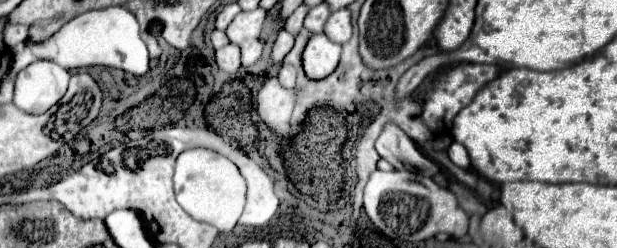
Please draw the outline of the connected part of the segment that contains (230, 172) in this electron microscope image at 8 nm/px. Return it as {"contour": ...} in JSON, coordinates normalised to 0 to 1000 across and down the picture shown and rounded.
{"contour":[[[305,601],[288,625],[282,762],[288,819],[301,859],[308,859],[318,891],[350,915],[353,931],[379,923],[399,810],[399,730],[386,673],[340,601]]]}

